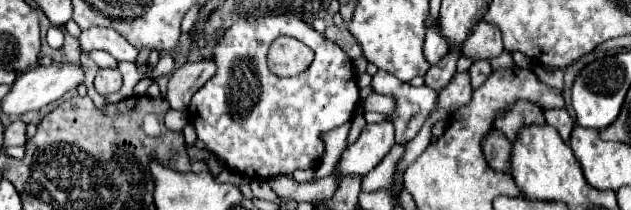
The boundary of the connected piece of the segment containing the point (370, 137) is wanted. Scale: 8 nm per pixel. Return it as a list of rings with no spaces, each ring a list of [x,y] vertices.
[[[388,118],[378,124],[366,124],[358,140],[342,152],[336,170],[344,174],[368,174],[374,166],[380,164],[392,146],[394,126]]]

